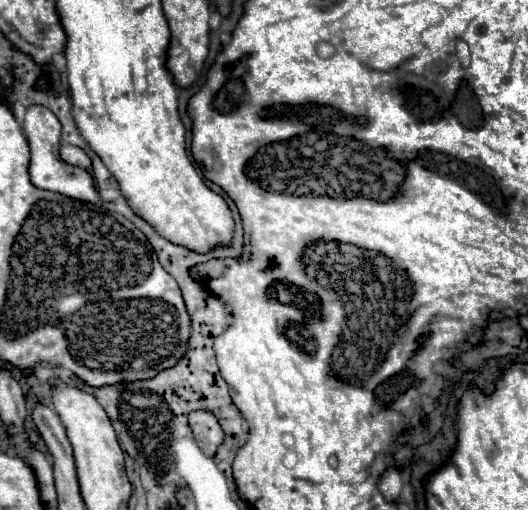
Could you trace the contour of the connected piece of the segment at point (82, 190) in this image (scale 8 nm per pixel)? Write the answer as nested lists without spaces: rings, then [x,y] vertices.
[[[28,106],[26,118],[24,118],[24,134],[30,146],[30,178],[32,184],[50,190],[50,192],[60,192],[64,196],[82,200],[82,202],[98,202],[98,192],[92,176],[82,170],[82,168],[72,168],[70,164],[64,164],[60,160],[58,148],[60,148],[60,122],[58,118],[44,106]]]

